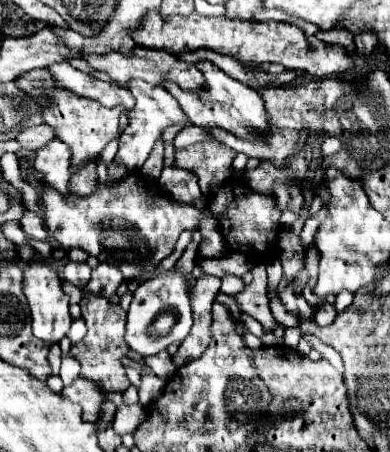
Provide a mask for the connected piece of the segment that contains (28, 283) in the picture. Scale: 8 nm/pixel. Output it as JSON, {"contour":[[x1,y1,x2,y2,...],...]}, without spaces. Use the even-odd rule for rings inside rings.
{"contour":[[35,262,25,266,23,270,23,294,27,298,29,310,31,310,31,324,33,324,33,334,41,340,49,340,57,344,61,338,67,336,69,326,73,322,69,314,69,296,61,288,61,278,55,268,43,262],[43,314,43,318,41,318]]}

